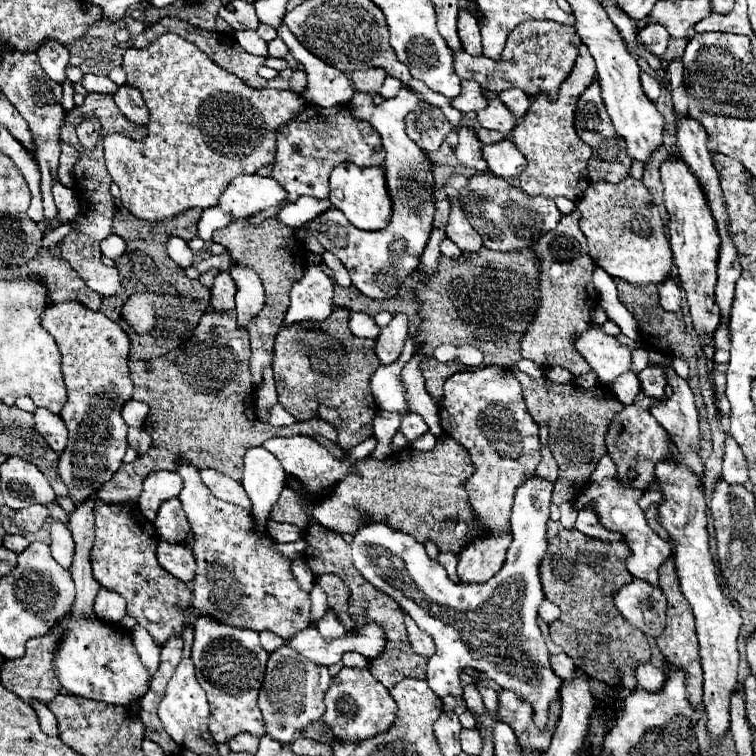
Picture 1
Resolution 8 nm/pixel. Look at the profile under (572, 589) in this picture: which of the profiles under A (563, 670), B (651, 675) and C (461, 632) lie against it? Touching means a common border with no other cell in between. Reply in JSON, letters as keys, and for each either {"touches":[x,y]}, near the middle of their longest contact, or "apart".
{"A":{"touches":[571,657]},"B":{"touches":[635,670]},"C":{"touches":[542,559]}}

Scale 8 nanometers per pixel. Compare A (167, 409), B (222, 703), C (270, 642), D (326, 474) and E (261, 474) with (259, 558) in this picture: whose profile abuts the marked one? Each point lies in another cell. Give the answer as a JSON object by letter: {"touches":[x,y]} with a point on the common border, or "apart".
{"A":{"touches":[186,460]},"B":{"touches":[227,623]},"C":{"touches":[274,633]},"D":"apart","E":{"touches":[254,524]}}

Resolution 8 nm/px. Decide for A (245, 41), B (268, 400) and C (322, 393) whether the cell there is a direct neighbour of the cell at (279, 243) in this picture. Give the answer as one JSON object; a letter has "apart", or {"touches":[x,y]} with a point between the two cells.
{"A":"apart","B":{"touches":[262,377]},"C":{"touches":[273,346]}}

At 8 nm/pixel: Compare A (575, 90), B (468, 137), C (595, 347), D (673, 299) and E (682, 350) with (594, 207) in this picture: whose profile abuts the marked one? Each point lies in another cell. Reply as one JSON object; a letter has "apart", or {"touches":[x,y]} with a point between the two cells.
{"A":{"touches":[584,191]},"B":"apart","C":"apart","D":{"touches":[665,281]},"E":{"touches":[634,283]}}

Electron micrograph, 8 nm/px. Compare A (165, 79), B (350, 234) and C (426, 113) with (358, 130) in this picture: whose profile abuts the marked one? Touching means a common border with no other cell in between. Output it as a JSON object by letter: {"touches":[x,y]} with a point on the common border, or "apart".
{"A":{"touches":[282,127]},"B":{"touches":[372,128]},"C":"apart"}

